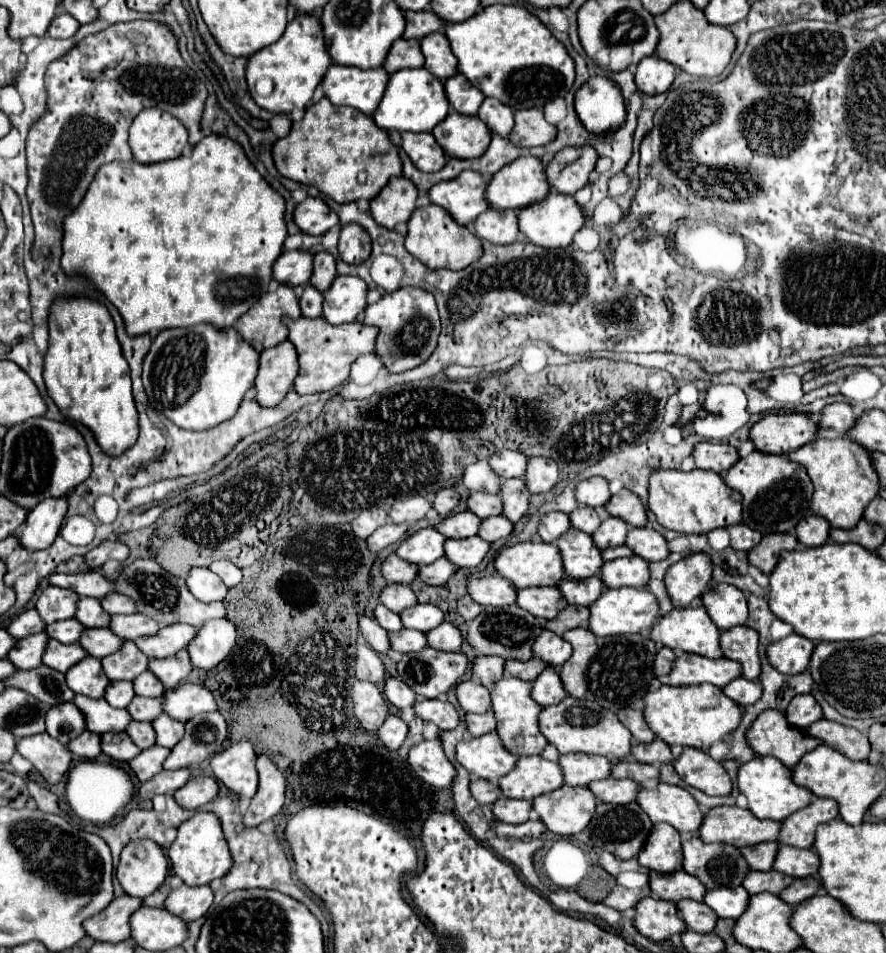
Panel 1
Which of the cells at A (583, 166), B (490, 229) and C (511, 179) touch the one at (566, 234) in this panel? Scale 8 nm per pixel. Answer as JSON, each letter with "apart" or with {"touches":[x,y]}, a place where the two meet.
{"A":{"touches":[562,193]},"B":{"touches":[518,224]},"C":{"touches":[536,202]}}

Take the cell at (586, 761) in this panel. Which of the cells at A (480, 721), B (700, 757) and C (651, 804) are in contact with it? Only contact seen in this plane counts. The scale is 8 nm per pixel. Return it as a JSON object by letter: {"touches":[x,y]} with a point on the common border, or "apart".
{"A":"apart","B":"apart","C":"apart"}

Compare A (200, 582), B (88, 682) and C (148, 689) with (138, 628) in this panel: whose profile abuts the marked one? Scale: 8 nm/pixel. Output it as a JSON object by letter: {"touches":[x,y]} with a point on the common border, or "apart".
{"A":"apart","B":"apart","C":"apart"}

